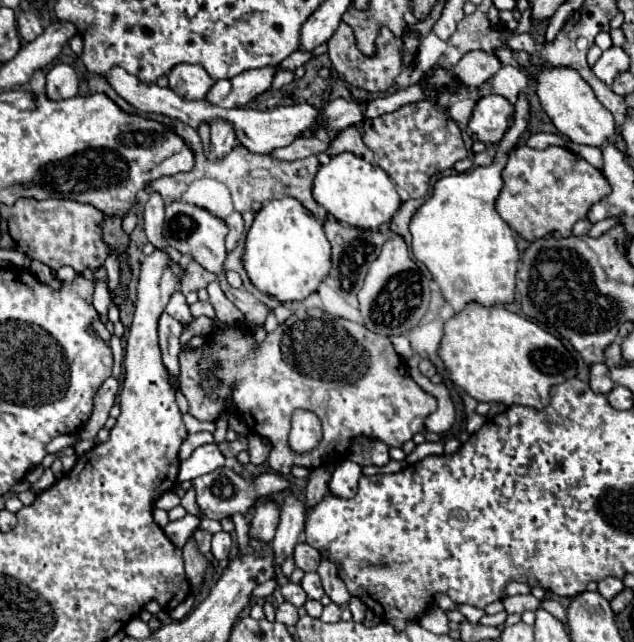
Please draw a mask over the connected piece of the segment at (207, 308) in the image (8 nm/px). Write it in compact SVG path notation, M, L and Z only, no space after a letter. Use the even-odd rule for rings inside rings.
M198 301L190 307L190 313L192 317L200 317L200 315L210 315L210 319L214 319L214 309L210 303L204 303L204 301Z

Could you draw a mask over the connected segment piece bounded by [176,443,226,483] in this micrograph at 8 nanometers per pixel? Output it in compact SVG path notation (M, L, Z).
M210 443L210 445L202 445L198 449L194 449L194 453L180 463L180 471L178 471L178 483L180 481L192 481L200 475L206 475L218 467L224 465L224 455L220 453L218 445Z

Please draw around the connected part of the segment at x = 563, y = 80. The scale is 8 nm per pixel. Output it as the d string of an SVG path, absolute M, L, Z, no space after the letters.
M532 67L532 77L536 81L536 95L540 97L542 109L564 137L578 145L602 147L616 135L616 121L612 113L596 99L592 87L574 69Z

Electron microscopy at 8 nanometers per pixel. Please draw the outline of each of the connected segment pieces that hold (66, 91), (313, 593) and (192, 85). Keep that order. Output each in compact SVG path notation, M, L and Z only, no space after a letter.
M58 63L46 73L46 97L62 101L78 95L78 75L70 65Z
M306 573L302 579L302 589L306 591L306 595L310 599L322 599L324 597L324 589L322 589L322 581L318 573Z
M180 63L176 65L170 73L168 73L168 81L170 81L170 89L182 97L182 99L204 99L204 93L208 93L208 89L214 85L214 81L210 79L210 75L206 73L204 67L200 65L188 65L188 63Z

